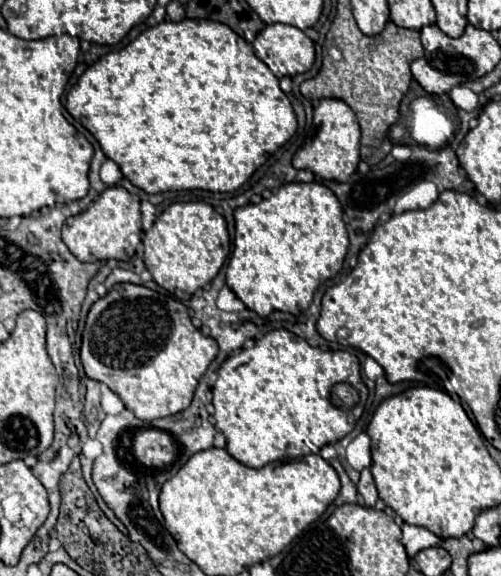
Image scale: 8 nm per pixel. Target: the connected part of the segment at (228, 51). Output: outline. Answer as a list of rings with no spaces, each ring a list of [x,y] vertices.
[[[183,19],[183,21],[163,21],[155,27],[149,27],[143,31],[135,41],[131,41],[121,51],[111,51],[97,59],[73,85],[73,89],[67,93],[67,111],[75,121],[79,121],[91,135],[99,141],[103,153],[113,159],[123,175],[143,189],[145,193],[163,193],[163,191],[179,191],[179,189],[205,189],[205,191],[235,191],[239,189],[257,167],[261,167],[267,161],[269,153],[275,153],[283,143],[291,139],[291,135],[297,131],[297,119],[295,111],[291,107],[291,101],[279,87],[279,79],[271,73],[271,69],[255,55],[251,43],[247,43],[243,37],[239,37],[231,27],[219,21],[211,19]]]

